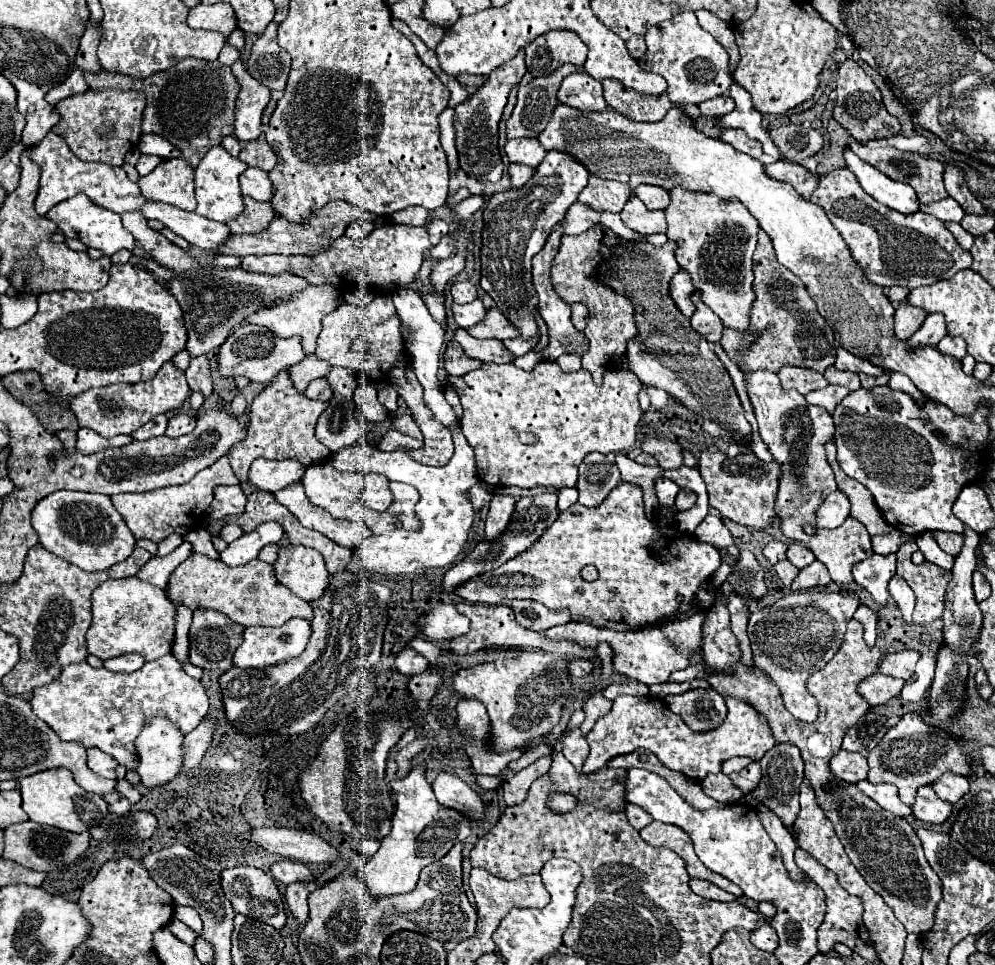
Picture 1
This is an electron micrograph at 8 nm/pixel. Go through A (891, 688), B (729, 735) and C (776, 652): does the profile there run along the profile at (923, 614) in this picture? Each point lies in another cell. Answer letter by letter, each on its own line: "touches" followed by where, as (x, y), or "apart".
A: apart
B: apart
C: apart

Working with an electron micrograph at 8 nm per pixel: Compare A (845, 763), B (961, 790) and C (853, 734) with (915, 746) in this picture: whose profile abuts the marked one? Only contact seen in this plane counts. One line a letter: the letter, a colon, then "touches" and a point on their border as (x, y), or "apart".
A: touches (868, 767)
B: touches (950, 772)
C: touches (878, 742)

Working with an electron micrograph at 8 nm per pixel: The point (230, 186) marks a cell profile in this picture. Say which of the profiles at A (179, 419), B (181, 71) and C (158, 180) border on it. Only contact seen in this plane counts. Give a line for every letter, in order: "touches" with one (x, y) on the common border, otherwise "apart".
A: apart
B: touches (206, 153)
C: touches (193, 190)

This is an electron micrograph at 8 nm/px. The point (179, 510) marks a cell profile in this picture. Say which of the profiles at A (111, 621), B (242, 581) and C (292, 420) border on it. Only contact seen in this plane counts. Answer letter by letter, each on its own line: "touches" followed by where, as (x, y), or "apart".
A: apart
B: apart
C: touches (232, 469)

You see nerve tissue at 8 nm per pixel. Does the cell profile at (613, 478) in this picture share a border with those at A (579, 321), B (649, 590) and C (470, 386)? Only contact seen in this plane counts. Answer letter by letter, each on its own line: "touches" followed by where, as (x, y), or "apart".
A: apart
B: touches (601, 502)
C: touches (582, 461)

